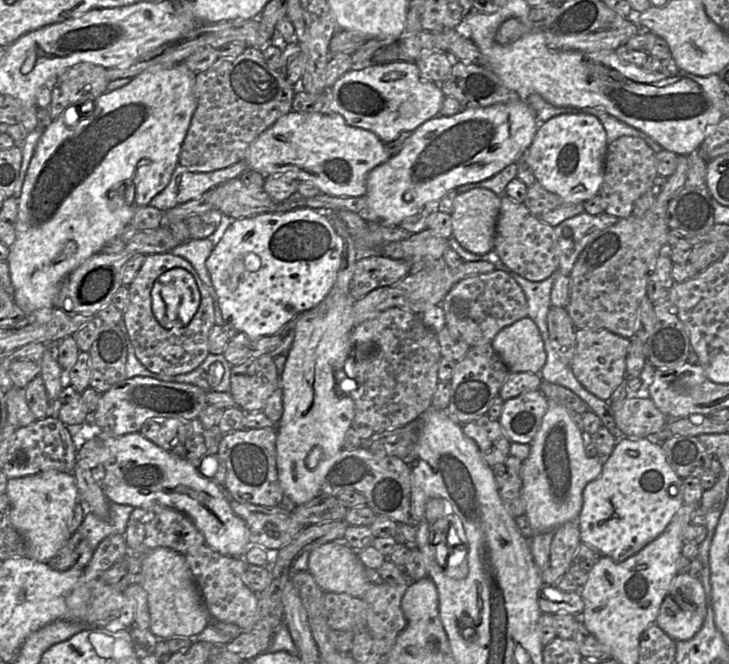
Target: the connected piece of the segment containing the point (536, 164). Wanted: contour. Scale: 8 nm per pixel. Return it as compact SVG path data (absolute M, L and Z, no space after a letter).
M572 111L539 123L522 159L547 191L569 203L583 203L598 194L602 185L607 145L606 131L597 117Z

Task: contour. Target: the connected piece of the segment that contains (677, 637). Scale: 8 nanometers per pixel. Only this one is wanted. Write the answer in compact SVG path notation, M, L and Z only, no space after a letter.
M678 573L664 597L655 624L675 641L689 640L706 616L706 595L699 579Z

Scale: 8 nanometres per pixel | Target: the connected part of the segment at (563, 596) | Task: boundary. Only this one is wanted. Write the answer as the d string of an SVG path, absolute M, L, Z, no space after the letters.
M543 585L538 604L542 613L557 614L568 613L581 619L584 611L584 601L580 592L565 593L555 585Z

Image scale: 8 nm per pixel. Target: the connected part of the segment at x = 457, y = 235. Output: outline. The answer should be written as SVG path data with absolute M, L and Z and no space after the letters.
M473 188L455 197L452 236L464 249L475 254L486 254L494 249L500 198L487 188Z

